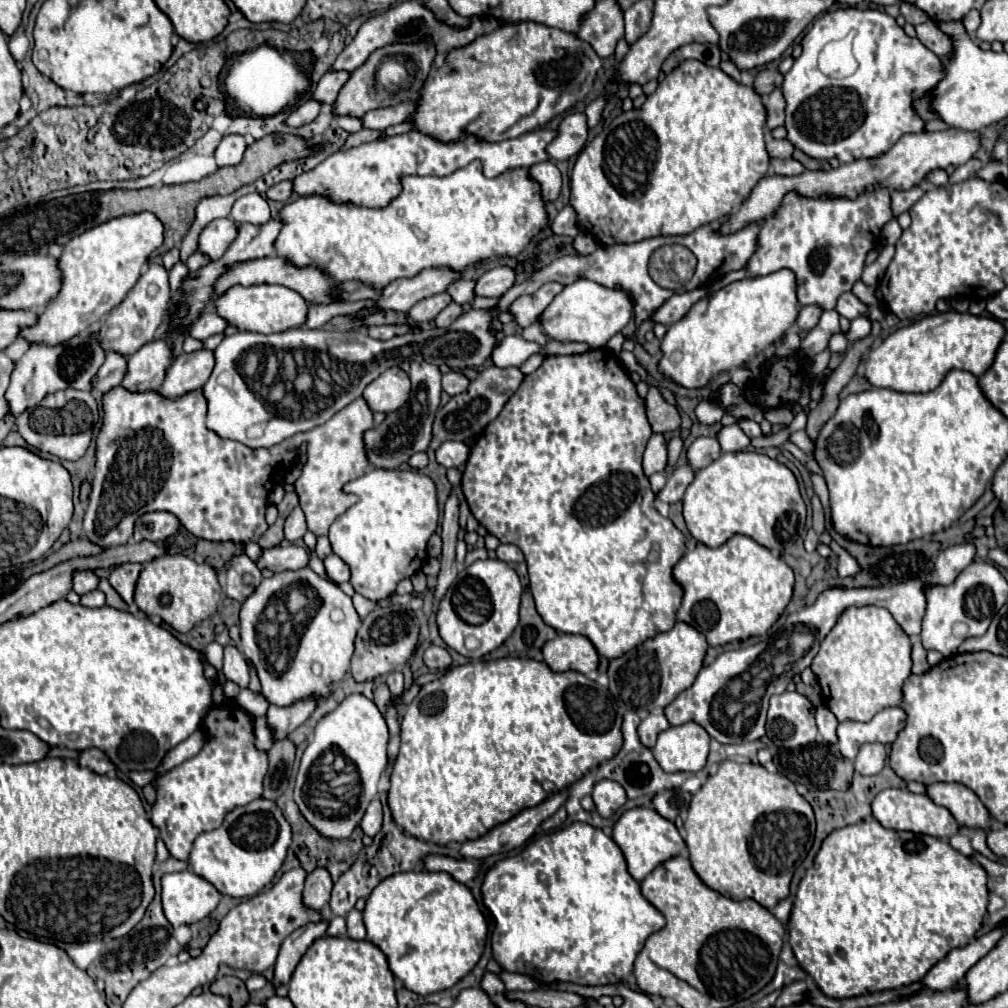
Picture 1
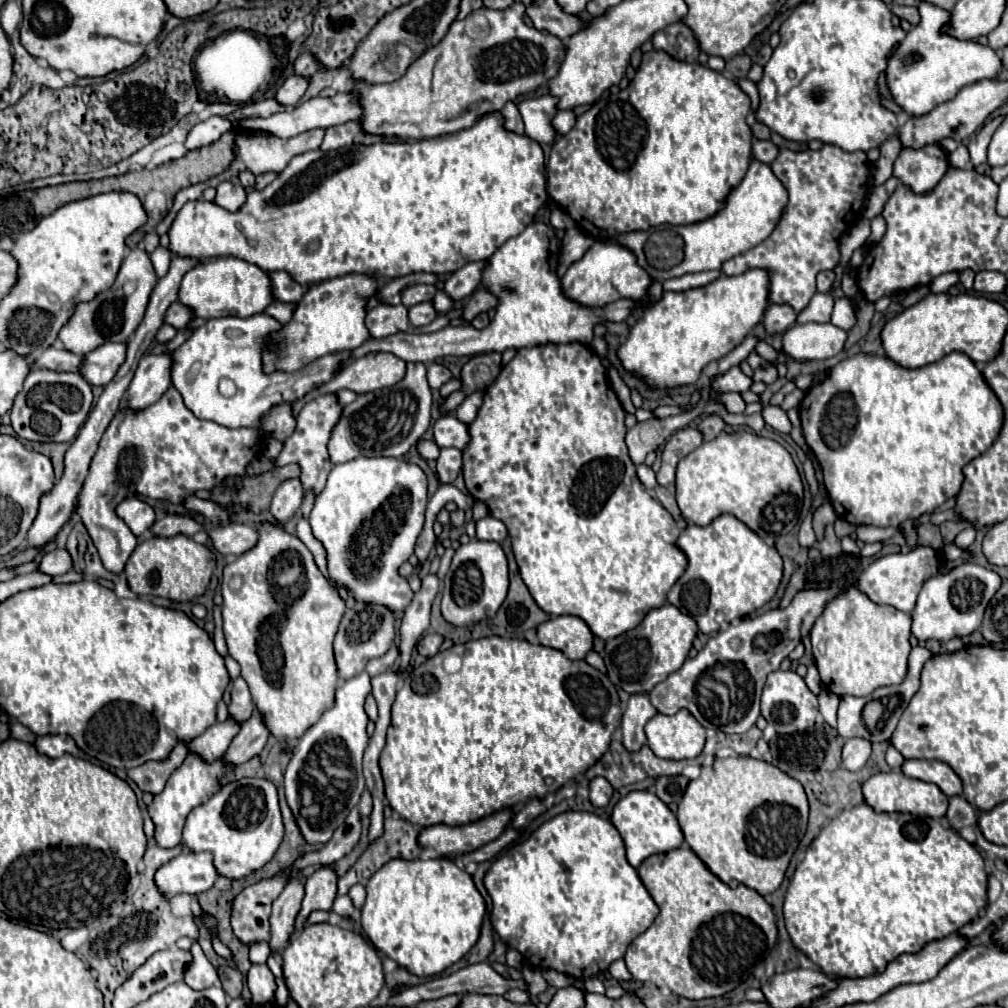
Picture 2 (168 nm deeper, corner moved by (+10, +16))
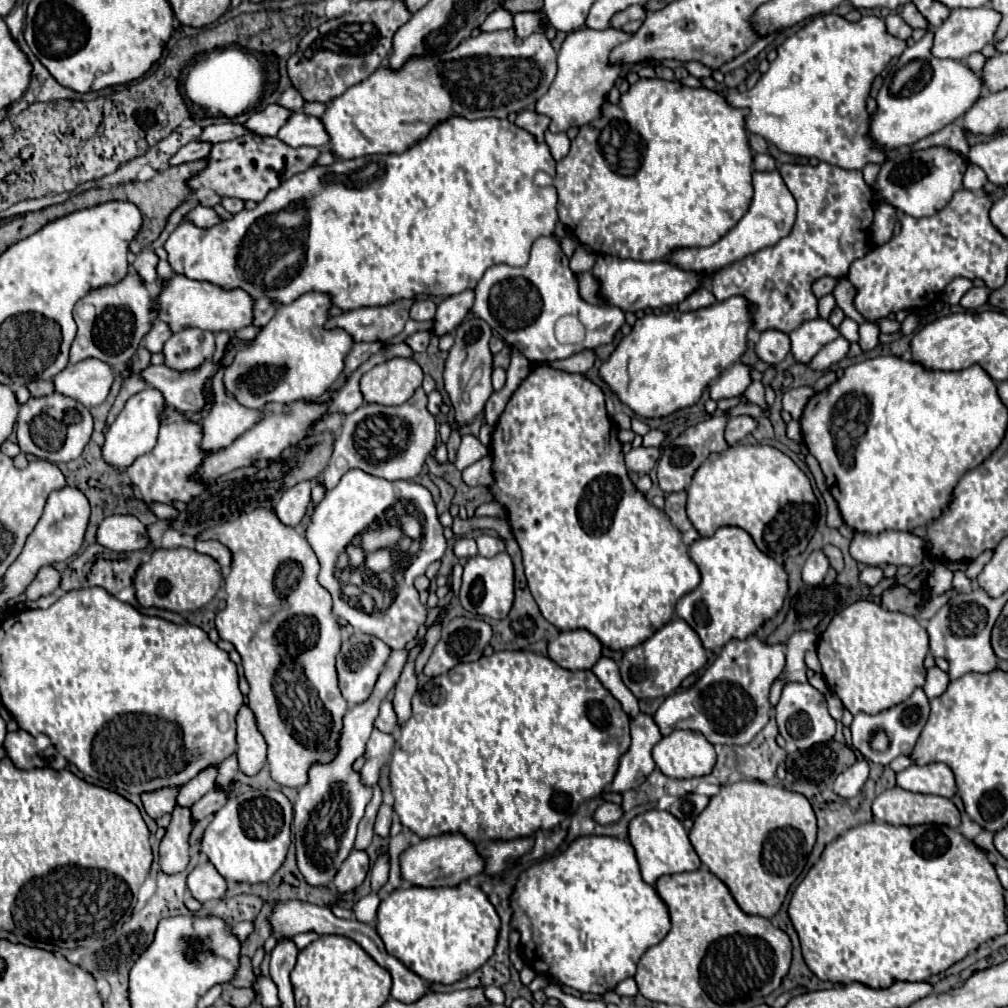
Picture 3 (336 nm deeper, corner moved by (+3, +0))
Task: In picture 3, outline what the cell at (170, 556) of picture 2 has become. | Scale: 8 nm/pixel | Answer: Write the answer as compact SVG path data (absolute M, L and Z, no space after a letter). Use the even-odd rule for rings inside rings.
M174 548L174 550L154 550L150 562L142 564L134 576L136 598L140 606L166 608L172 612L194 612L206 606L222 584L220 564L196 550Z

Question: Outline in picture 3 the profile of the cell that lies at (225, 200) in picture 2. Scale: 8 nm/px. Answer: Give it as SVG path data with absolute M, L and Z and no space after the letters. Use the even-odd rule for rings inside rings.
M196 206L188 216L186 216L188 222L194 222L196 226L200 228L210 228L210 226L216 226L222 222L222 218L214 212L214 208L208 208L208 206Z

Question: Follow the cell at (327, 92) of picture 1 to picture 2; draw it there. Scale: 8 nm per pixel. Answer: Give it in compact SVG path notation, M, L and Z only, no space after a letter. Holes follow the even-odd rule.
M289 76L289 78L277 88L275 100L277 100L281 106L291 108L291 106L295 106L295 104L301 100L301 96L305 94L305 90L307 90L307 80L299 80L299 76Z

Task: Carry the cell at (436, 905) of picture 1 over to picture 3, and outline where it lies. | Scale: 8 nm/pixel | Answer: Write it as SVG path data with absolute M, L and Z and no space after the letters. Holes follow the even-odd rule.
M468 880L456 886L444 888L424 888L424 886L404 886L390 892L386 900L378 906L376 932L382 938L386 952L398 958L406 968L418 974L428 984L454 984L464 976L476 972L492 954L500 930L500 918L490 904L488 896Z

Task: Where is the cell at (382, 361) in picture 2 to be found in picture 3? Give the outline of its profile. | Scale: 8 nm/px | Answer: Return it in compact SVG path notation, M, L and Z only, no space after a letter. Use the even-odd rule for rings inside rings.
M408 358L374 366L360 378L360 392L370 404L402 404L422 384L422 368Z

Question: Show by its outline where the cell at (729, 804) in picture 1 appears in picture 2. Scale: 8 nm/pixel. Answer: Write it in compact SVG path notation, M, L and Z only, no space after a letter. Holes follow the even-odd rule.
M733 756L701 768L701 776L689 782L679 802L677 818L687 844L713 874L731 888L745 884L767 896L783 882L799 838L805 834L807 814L807 796L795 778L763 760Z

